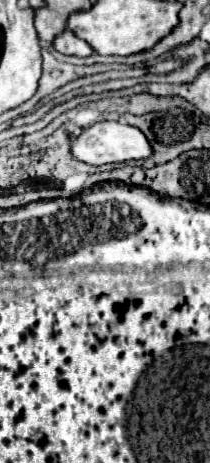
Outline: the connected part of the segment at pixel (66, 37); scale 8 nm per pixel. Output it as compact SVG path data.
M71 30L61 32L61 34L53 40L53 48L55 48L57 52L61 52L61 54L73 54L73 56L91 56L91 54L93 54L93 48L91 48L85 40L77 38Z

